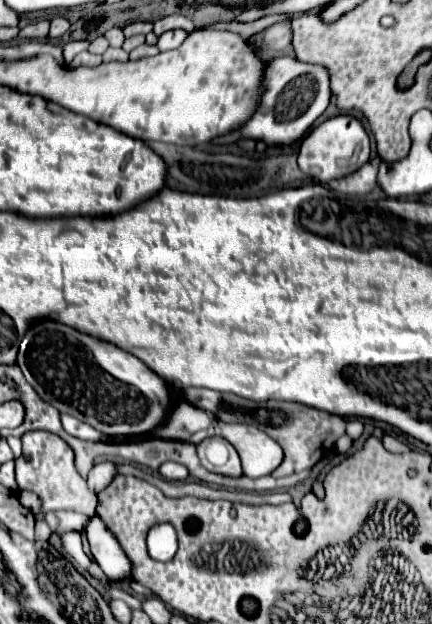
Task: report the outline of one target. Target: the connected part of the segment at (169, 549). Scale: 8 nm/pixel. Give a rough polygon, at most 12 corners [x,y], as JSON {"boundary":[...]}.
{"boundary":[[153,526],[146,538],[150,558],[168,562],[178,549],[174,527]]}

